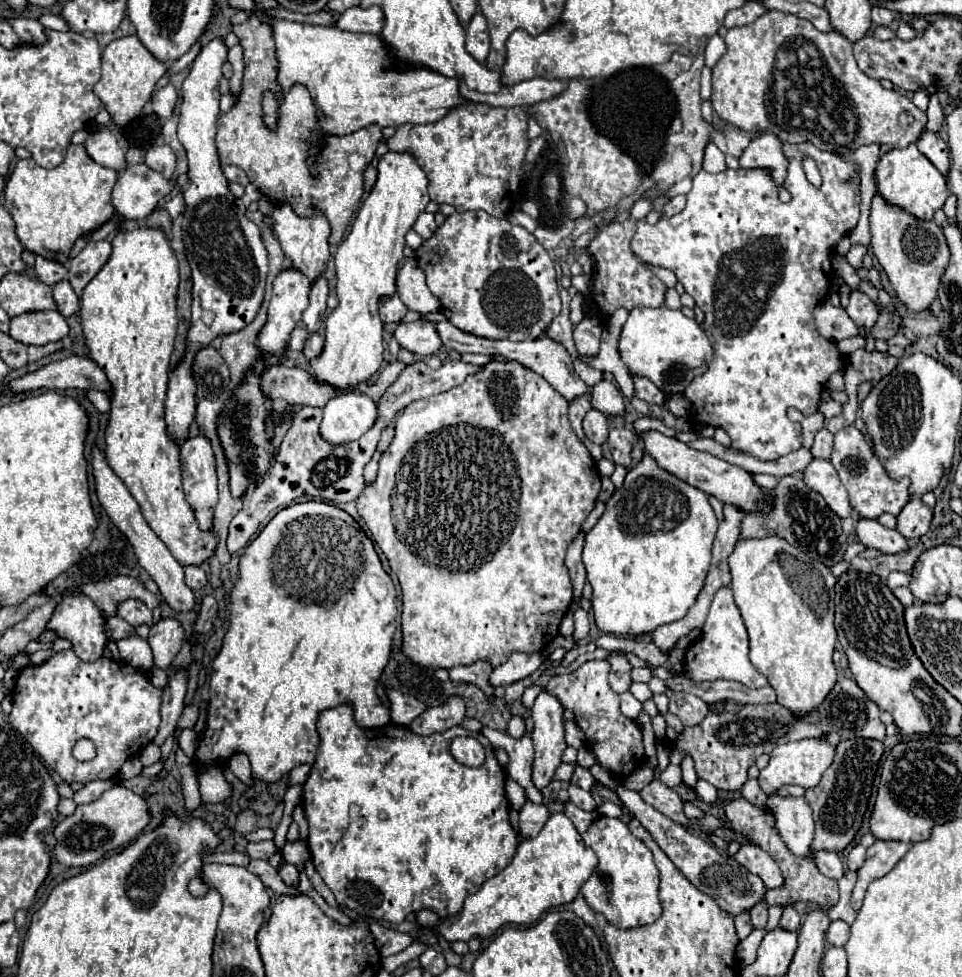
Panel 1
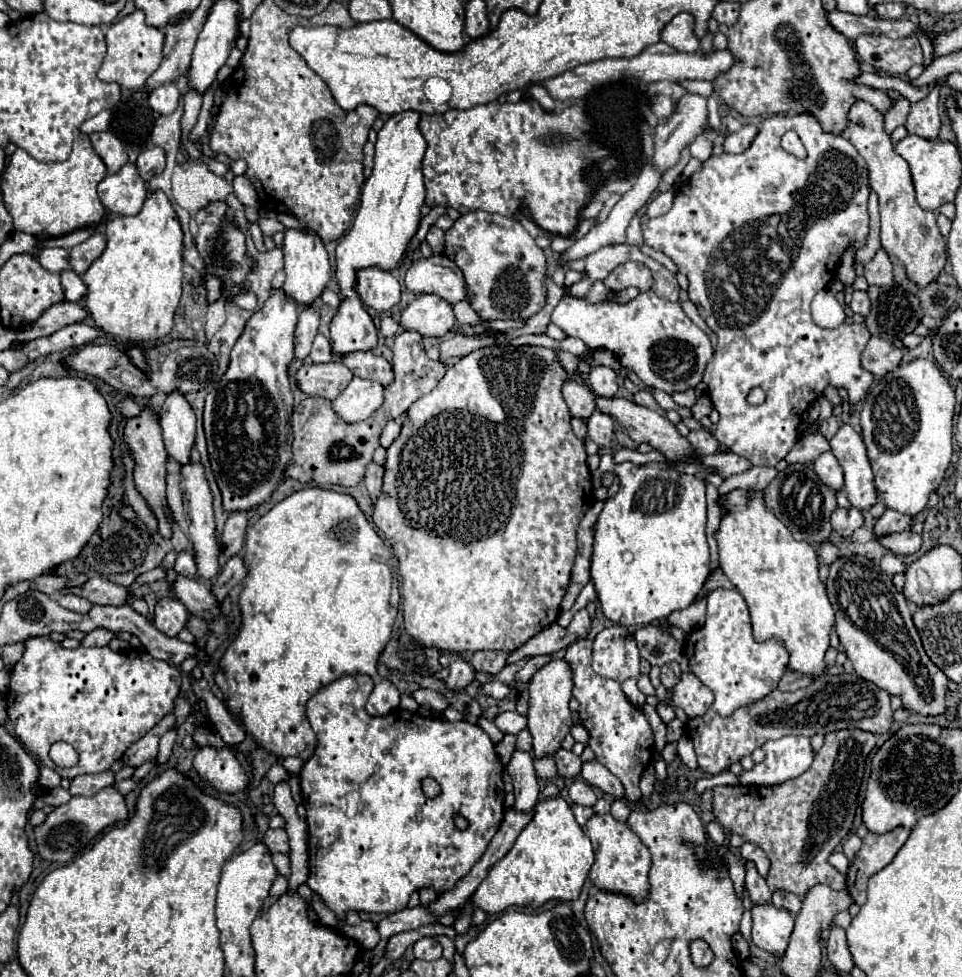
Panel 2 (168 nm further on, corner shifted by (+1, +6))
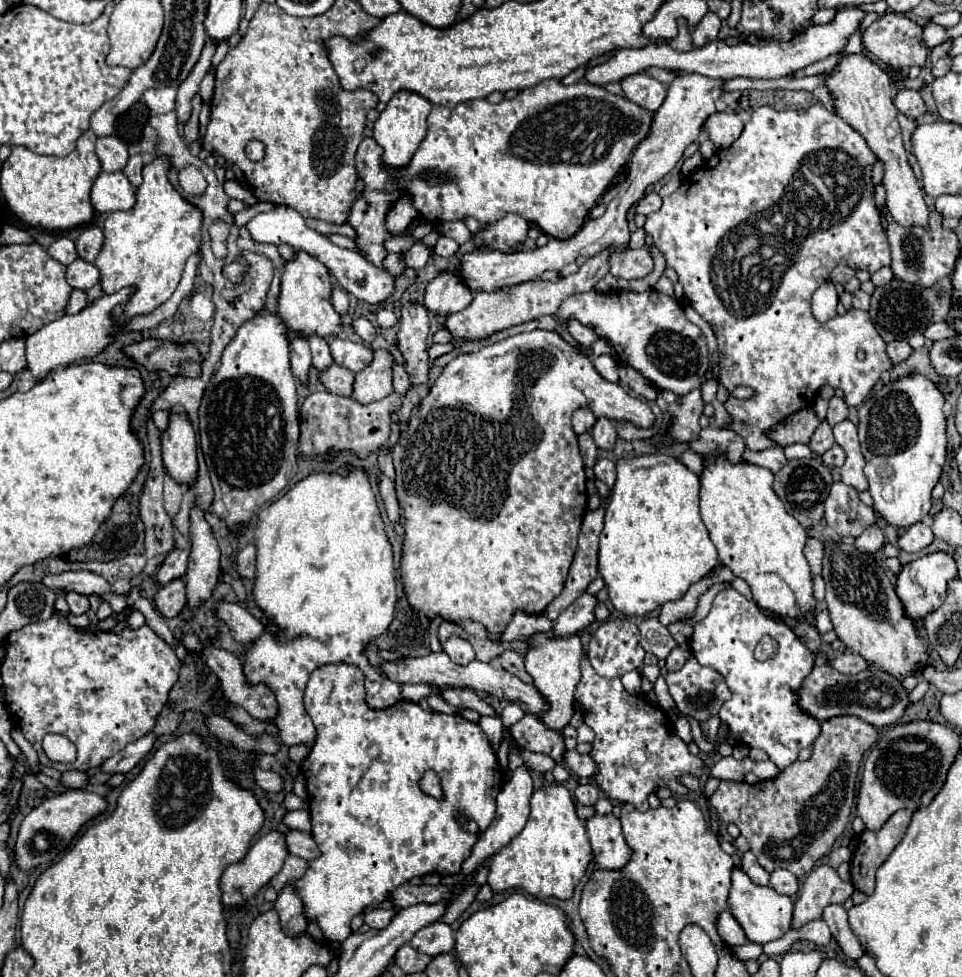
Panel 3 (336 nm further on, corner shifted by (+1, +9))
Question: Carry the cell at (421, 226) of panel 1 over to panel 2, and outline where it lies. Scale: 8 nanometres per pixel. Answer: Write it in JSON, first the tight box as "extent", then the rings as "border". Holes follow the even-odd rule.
{"extent":[427,225,443,255],"border":[[[433,225],[433,227],[429,229],[429,233],[427,233],[427,243],[431,245],[431,249],[433,249],[437,255],[441,255],[441,253],[443,253],[443,231]]]}

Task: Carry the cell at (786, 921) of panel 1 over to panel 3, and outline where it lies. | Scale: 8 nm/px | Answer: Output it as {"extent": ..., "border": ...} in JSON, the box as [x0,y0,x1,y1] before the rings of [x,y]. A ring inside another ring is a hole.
{"extent":[771,870,799,898],"border":[[[773,870],[771,872],[771,886],[779,894],[787,894],[787,896],[795,898],[797,888],[799,888],[799,880],[793,874],[789,874],[789,870]]]}

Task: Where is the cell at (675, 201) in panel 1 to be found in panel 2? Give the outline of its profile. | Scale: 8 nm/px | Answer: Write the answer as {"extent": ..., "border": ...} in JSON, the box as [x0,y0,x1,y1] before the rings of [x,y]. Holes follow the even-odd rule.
{"extent":[647,191,675,217],"border":[[[673,191],[659,193],[659,195],[649,203],[649,207],[647,207],[647,215],[649,215],[649,217],[659,217],[659,215],[667,213],[667,211],[671,209],[671,205],[673,205],[673,197],[675,197]]]}

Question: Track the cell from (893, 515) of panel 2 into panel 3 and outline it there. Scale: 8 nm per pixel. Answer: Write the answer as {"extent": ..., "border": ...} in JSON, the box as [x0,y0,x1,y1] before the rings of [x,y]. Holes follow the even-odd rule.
{"extent":[855,526,885,554],"border":[[[871,526],[859,538],[855,538],[855,546],[865,554],[875,554],[883,544],[885,544],[885,534],[879,526]]]}

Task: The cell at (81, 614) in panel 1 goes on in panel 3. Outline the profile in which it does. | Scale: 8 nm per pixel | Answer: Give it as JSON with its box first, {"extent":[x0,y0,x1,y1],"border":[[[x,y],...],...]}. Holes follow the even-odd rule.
{"extent":[67,592,89,616],"border":[[[69,592],[67,594],[67,602],[69,602],[69,608],[73,614],[81,616],[85,612],[89,612],[89,598],[83,596],[83,594],[77,594],[77,592]]]}

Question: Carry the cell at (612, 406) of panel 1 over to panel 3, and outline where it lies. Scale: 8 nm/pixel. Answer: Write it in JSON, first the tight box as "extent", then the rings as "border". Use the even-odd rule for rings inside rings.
{"extent":[595,354,617,382],"border":[[[601,354],[595,358],[595,368],[597,372],[609,380],[609,382],[617,382],[617,362],[611,354]]]}

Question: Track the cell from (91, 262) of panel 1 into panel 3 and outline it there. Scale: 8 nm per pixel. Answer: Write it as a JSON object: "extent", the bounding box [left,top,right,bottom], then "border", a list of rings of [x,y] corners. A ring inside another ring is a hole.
{"extent":[77,226,103,262],"border":[[[91,226],[91,228],[85,228],[83,234],[77,238],[77,252],[79,252],[79,258],[87,260],[87,262],[95,262],[101,246],[103,246],[103,230],[97,228],[97,226]]]}

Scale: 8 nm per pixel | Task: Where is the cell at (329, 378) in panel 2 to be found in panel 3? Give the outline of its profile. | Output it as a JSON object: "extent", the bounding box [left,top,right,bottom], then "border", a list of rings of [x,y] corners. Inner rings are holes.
{"extent":[321,364,353,396],"border":[[[331,364],[323,374],[321,374],[321,382],[325,384],[325,388],[337,396],[349,396],[349,378],[353,374],[339,366],[339,364]]]}

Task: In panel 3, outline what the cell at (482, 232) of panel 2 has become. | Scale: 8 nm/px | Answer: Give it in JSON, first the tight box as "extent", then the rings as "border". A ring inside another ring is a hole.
{"extent":[475,214,529,252],"border":[[[509,214],[495,224],[487,224],[483,232],[475,234],[475,242],[493,246],[495,250],[501,252],[513,252],[515,246],[527,238],[527,230],[529,224],[521,216]]]}

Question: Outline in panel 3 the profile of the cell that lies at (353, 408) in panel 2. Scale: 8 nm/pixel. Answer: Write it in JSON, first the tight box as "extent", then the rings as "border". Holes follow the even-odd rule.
{"extent":[351,350,395,404],"border":[[[373,350],[373,360],[355,376],[351,398],[369,404],[393,392],[393,366],[395,358],[389,350]]]}

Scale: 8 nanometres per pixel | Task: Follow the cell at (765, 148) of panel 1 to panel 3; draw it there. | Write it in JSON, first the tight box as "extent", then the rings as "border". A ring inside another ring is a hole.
{"extent":[703,112,743,150],"border":[[[715,112],[705,120],[705,126],[703,126],[703,132],[707,134],[707,138],[719,150],[729,148],[739,138],[741,130],[743,130],[743,122],[733,112]]]}

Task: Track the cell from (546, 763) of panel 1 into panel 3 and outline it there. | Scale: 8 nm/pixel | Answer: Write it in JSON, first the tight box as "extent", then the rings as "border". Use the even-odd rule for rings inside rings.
{"extent":[525,632,583,730],"border":[[[537,632],[529,638],[531,648],[525,652],[525,670],[533,676],[535,688],[547,698],[551,704],[549,712],[539,716],[541,722],[545,722],[553,730],[563,730],[571,716],[573,716],[573,692],[577,682],[581,680],[579,672],[579,660],[583,654],[583,646],[577,634],[573,636],[553,636],[551,632]]]}

